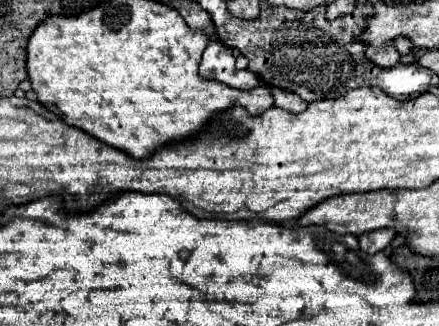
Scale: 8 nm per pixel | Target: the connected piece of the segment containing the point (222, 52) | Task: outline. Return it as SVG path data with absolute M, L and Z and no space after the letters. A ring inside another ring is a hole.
M213 41L205 49L201 65L199 65L199 75L205 79L213 79L223 85L229 85L233 89L241 89L241 91L249 91L261 85L259 77L253 75L251 71L235 69L235 57L231 53L231 47L223 45L221 41Z

